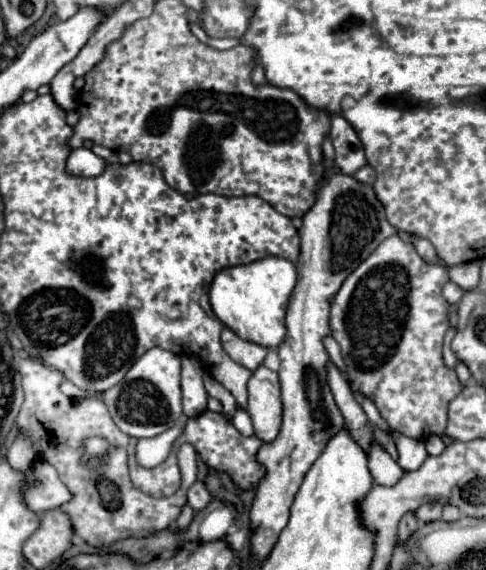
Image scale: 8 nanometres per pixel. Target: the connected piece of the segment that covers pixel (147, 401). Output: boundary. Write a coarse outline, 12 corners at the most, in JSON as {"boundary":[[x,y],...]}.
{"boundary":[[143,353],[105,391],[115,425],[155,437],[181,417],[181,361]]}

